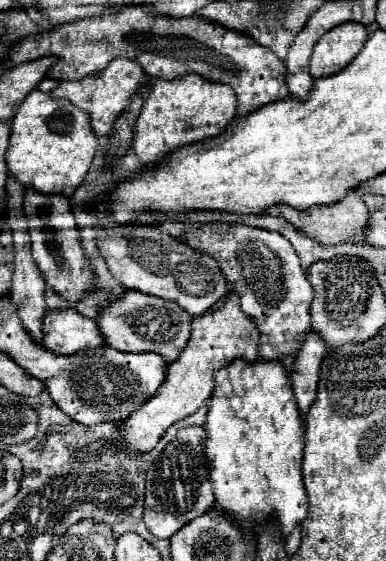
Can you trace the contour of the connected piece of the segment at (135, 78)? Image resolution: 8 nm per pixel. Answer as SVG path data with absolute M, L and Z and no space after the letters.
M115 58L103 68L99 74L89 74L75 82L59 82L55 90L51 90L53 98L67 98L73 106L85 110L91 116L91 128L97 136L107 136L111 132L113 120L129 106L131 96L139 90L141 84L147 82L147 74L135 60Z

